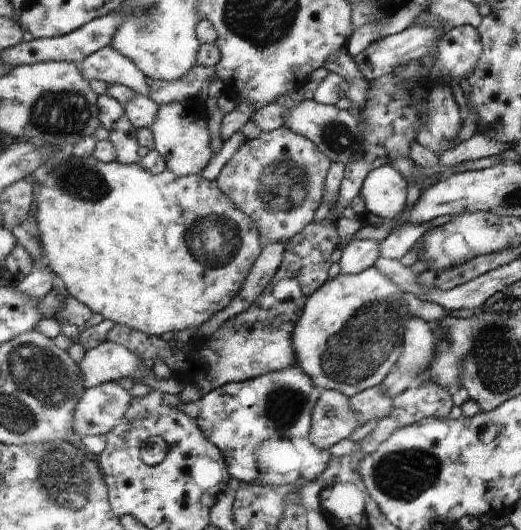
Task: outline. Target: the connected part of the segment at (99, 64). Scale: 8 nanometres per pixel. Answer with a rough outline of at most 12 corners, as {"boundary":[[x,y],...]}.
{"boundary":[[112,46],[80,64],[88,81],[122,84],[145,96],[142,71]]}

